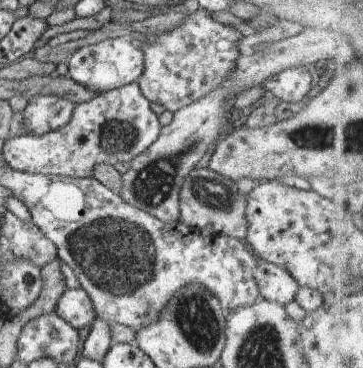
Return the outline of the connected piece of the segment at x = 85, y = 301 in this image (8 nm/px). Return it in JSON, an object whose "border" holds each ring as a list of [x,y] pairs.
{"border":[[[81,286],[64,290],[58,299],[55,313],[78,330],[88,326],[97,317],[88,293]]]}

